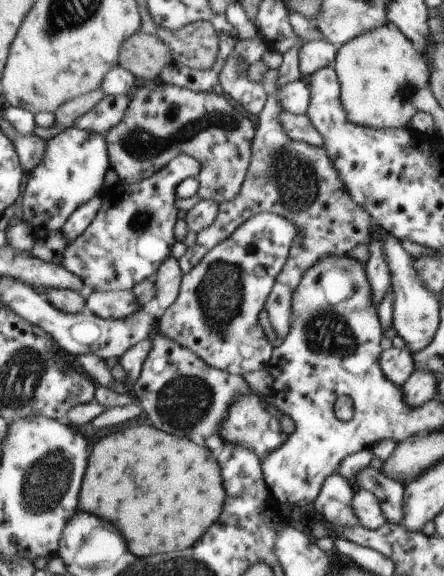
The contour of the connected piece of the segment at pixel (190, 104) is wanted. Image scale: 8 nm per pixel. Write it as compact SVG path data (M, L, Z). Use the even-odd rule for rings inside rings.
M163 83L155 87L143 85L129 99L121 121L103 135L109 169L117 173L119 183L133 185L147 179L177 155L189 155L199 163L195 175L199 189L189 199L175 199L177 211L189 211L197 201L213 201L217 205L231 201L237 197L249 167L255 125L229 103L225 95L217 95L211 89L207 93L195 93Z

